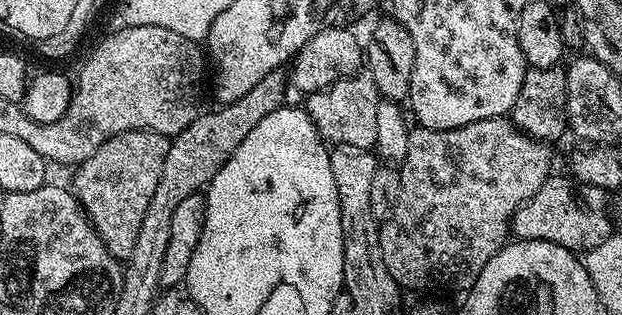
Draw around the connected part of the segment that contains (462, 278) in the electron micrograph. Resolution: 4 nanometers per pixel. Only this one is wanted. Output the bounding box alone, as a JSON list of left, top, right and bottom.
[379,116,553,291]

